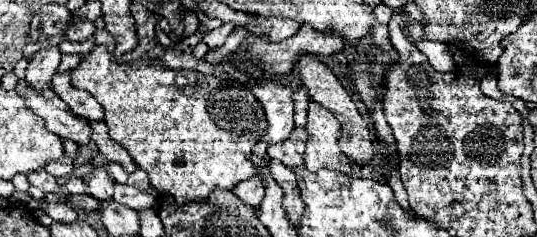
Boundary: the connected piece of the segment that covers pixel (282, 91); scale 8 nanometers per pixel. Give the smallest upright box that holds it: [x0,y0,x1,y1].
[251,79,293,145]

